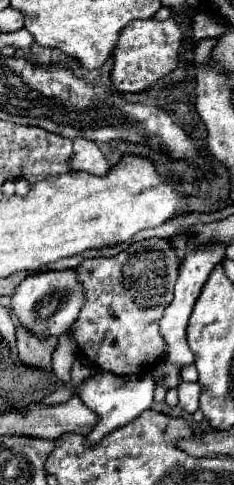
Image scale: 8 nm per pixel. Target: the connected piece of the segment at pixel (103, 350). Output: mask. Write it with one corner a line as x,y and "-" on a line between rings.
151,238
131,244
127,250
113,258
89,258
77,266
77,280
85,290
85,304
71,328
71,336
79,354
93,366
109,370
117,376
145,374
163,354
165,342
159,332
159,320
165,306
173,300
173,286
177,280
177,254
167,238

